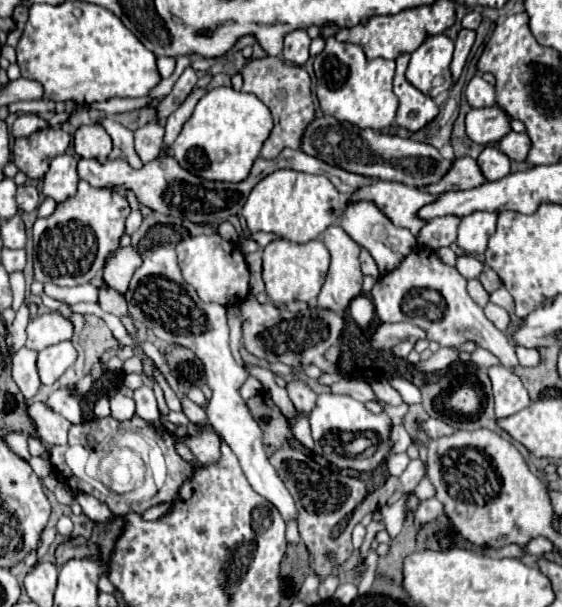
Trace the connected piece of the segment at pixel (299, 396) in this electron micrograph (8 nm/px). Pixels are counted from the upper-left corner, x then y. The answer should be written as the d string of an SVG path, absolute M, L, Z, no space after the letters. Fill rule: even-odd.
M296 380L296 382L290 382L286 386L286 390L288 390L288 396L294 402L294 406L308 416L316 402L316 394L308 388L308 384L304 384L302 380Z

